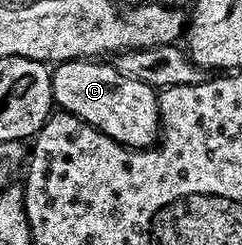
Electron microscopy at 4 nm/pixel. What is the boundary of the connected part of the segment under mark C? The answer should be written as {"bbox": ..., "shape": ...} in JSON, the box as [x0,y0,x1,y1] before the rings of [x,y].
{"bbox":[52,58,160,148],"shape":[[[88,58],[83,62],[65,62],[55,65],[52,72],[52,95],[55,103],[62,106],[63,111],[72,112],[78,118],[87,120],[99,132],[106,133],[114,142],[124,144],[128,148],[151,148],[160,138],[160,97],[157,89],[146,82],[138,82],[138,78],[123,76],[116,69],[115,63],[102,63],[99,59]]]}

